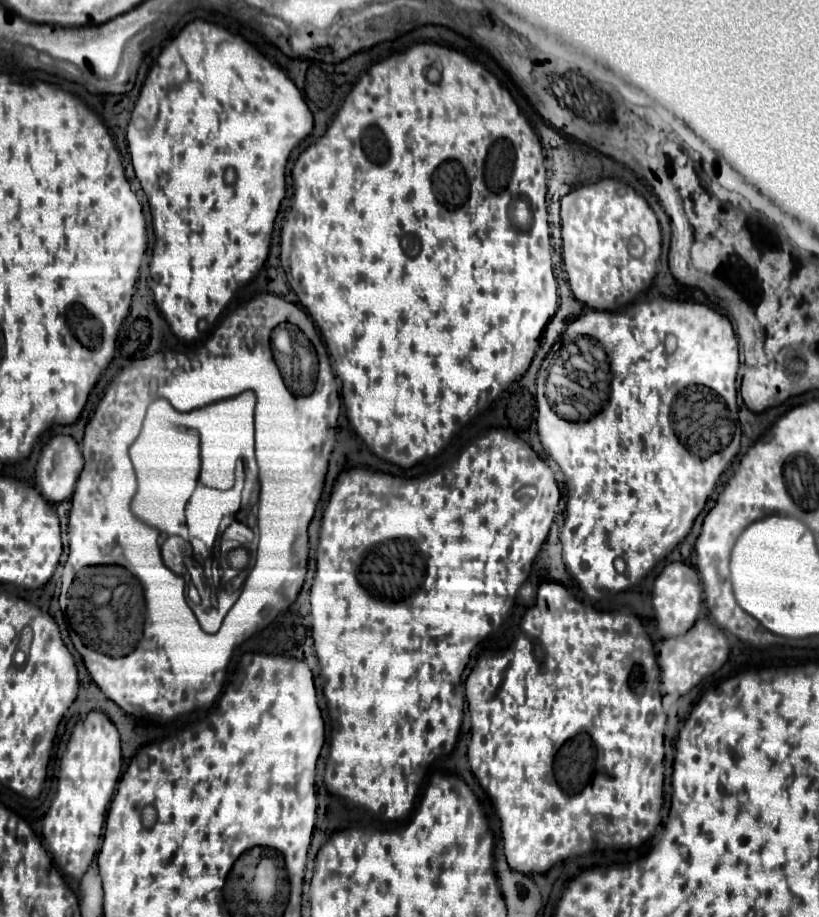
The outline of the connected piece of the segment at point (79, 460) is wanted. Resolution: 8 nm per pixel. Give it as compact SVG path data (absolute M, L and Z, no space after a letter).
M55 436L41 450L41 456L39 456L39 462L37 462L37 470L35 470L35 488L51 504L57 504L57 502L63 502L63 500L71 500L73 490L75 490L75 482L77 482L81 470L83 470L83 454L79 450L79 444L71 436Z

